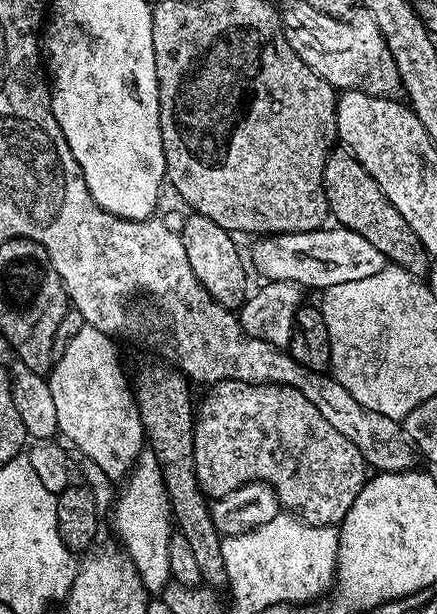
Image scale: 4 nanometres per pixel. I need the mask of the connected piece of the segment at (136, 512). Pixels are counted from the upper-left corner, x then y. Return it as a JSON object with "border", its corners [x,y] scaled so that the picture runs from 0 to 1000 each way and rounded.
{"border":[[[311,756],[288,779],[281,798],[270,798],[259,816],[263,829],[263,868],[281,879],[279,893],[327,943],[339,967],[364,969],[394,945],[387,917],[387,881],[396,866],[391,814],[382,811],[382,795],[373,785],[373,759]]]}

